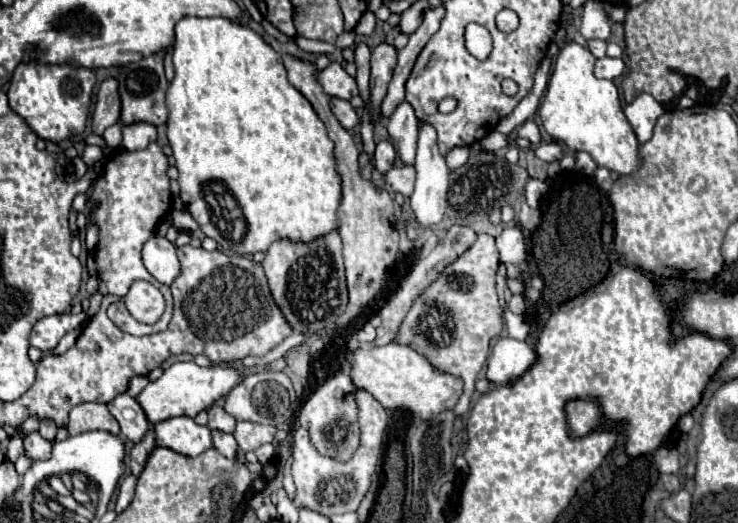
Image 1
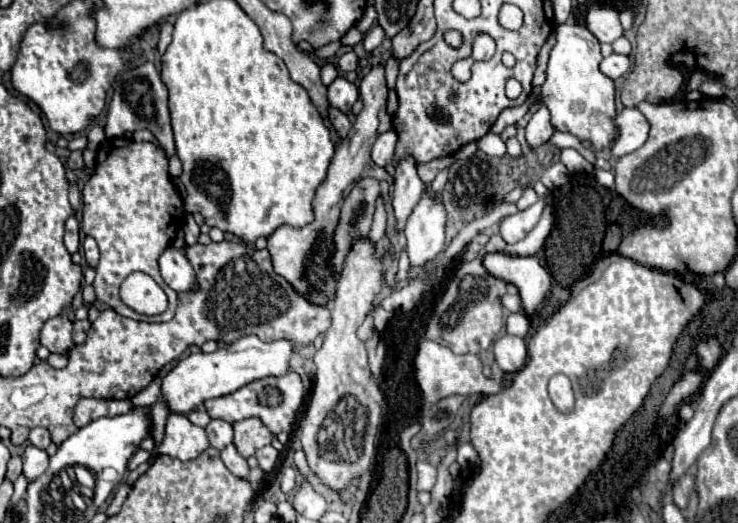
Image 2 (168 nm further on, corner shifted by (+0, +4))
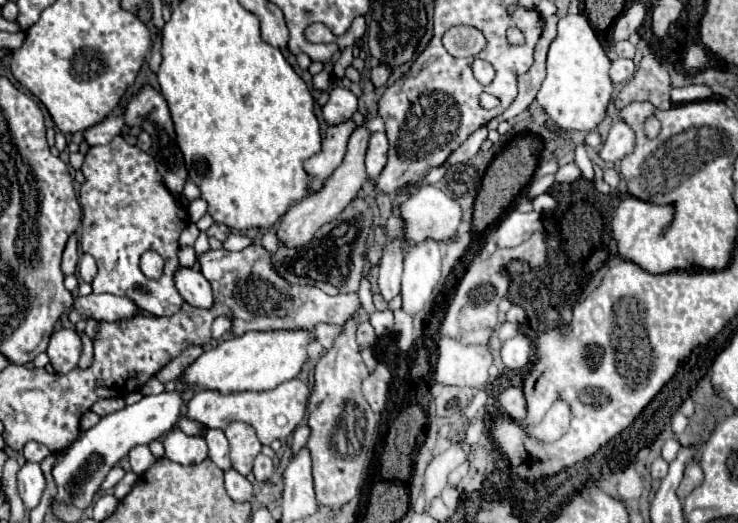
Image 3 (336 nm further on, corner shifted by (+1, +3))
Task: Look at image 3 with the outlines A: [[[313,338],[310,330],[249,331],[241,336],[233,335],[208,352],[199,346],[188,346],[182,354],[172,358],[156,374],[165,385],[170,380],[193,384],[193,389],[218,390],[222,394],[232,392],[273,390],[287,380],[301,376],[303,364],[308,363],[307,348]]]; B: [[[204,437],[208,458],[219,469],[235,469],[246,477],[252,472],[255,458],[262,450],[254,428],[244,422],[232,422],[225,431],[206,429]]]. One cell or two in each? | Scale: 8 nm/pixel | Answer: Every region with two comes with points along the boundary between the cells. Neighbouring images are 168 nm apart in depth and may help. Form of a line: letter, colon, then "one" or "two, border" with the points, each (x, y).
A: two, border (203, 350), (182, 372), (181, 379)
B: two, border (224, 431), (224, 436), (229, 446), (229, 461), (232, 468)

